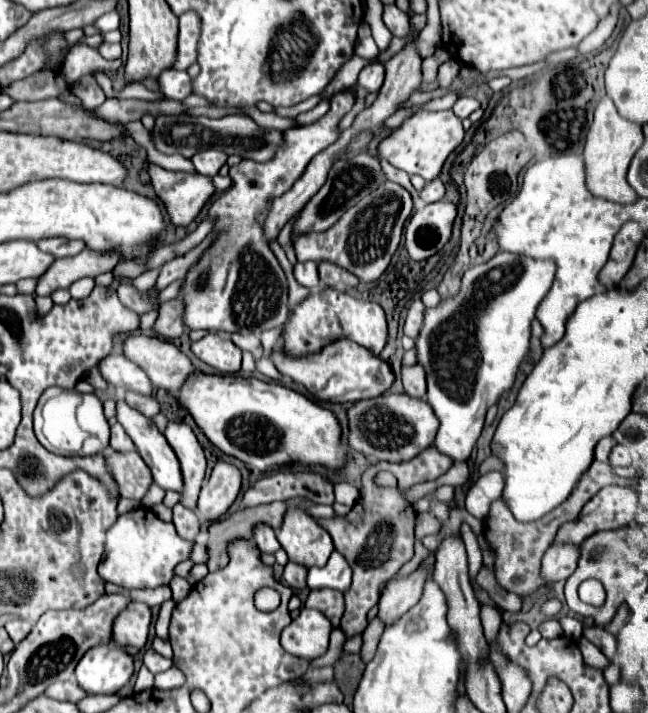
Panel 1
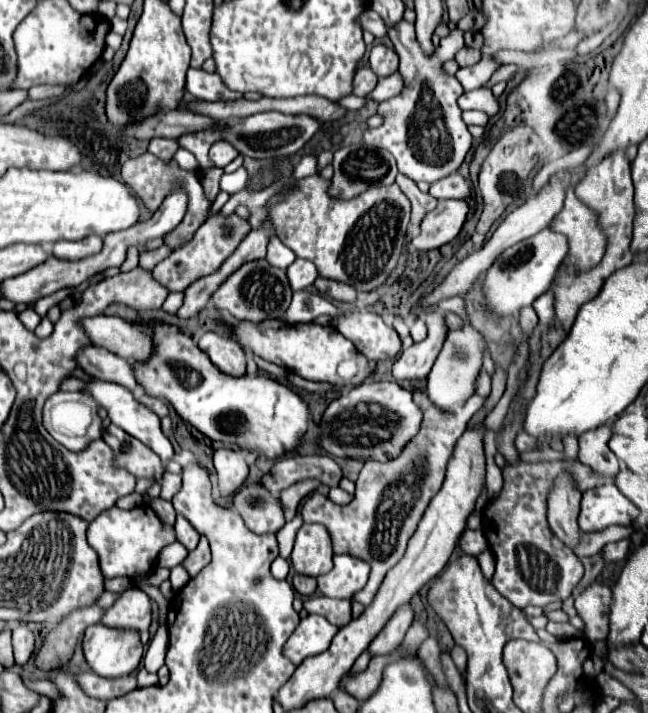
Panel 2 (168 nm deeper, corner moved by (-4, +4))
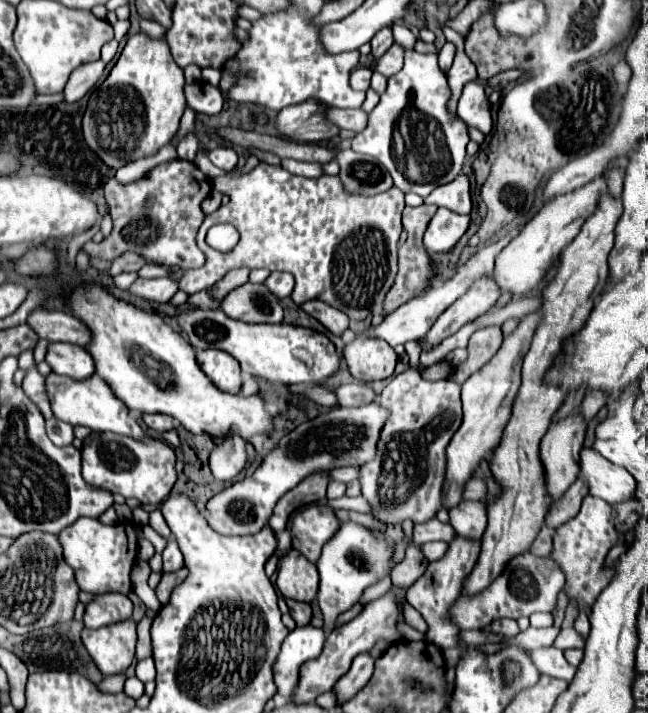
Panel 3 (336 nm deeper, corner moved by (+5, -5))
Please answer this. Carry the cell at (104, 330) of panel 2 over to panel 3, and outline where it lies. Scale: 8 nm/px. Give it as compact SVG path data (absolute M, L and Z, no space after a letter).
M37 309L29 321L27 321L33 331L47 339L49 343L63 341L63 343L73 343L79 347L87 347L93 339L91 329L77 317L61 311L47 311L47 309Z

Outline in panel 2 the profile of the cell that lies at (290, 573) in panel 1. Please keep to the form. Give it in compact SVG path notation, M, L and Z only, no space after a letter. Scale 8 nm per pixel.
M296 574L296 576L294 576L294 590L296 590L300 596L312 596L314 590L316 590L316 580Z

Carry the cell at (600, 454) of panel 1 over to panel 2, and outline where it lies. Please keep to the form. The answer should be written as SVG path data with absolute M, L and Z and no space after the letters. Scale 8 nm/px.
M598 426L594 430L588 430L580 434L578 438L578 460L586 466L590 466L596 474L602 474L606 478L614 478L620 464L612 450L608 448L608 440L612 436L612 430L608 426Z

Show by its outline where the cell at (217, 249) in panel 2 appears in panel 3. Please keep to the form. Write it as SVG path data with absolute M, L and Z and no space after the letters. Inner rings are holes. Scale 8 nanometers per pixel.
M259 163L253 171L241 177L215 177L213 187L229 195L229 203L207 215L199 227L197 245L205 253L205 265L199 269L183 271L179 279L179 291L191 295L209 289L235 267L265 267L269 271L289 271L295 277L295 291L291 297L297 305L309 299L321 299L345 311L353 321L363 321L371 313L371 305L385 299L397 275L397 241L401 235L401 211L405 205L403 193L397 187L391 187L389 191L373 197L351 195L343 189L339 177L323 175L317 179L305 179L291 175L281 165L269 163ZM217 223L231 223L241 233L237 247L229 253L219 253L205 243L207 229Z

